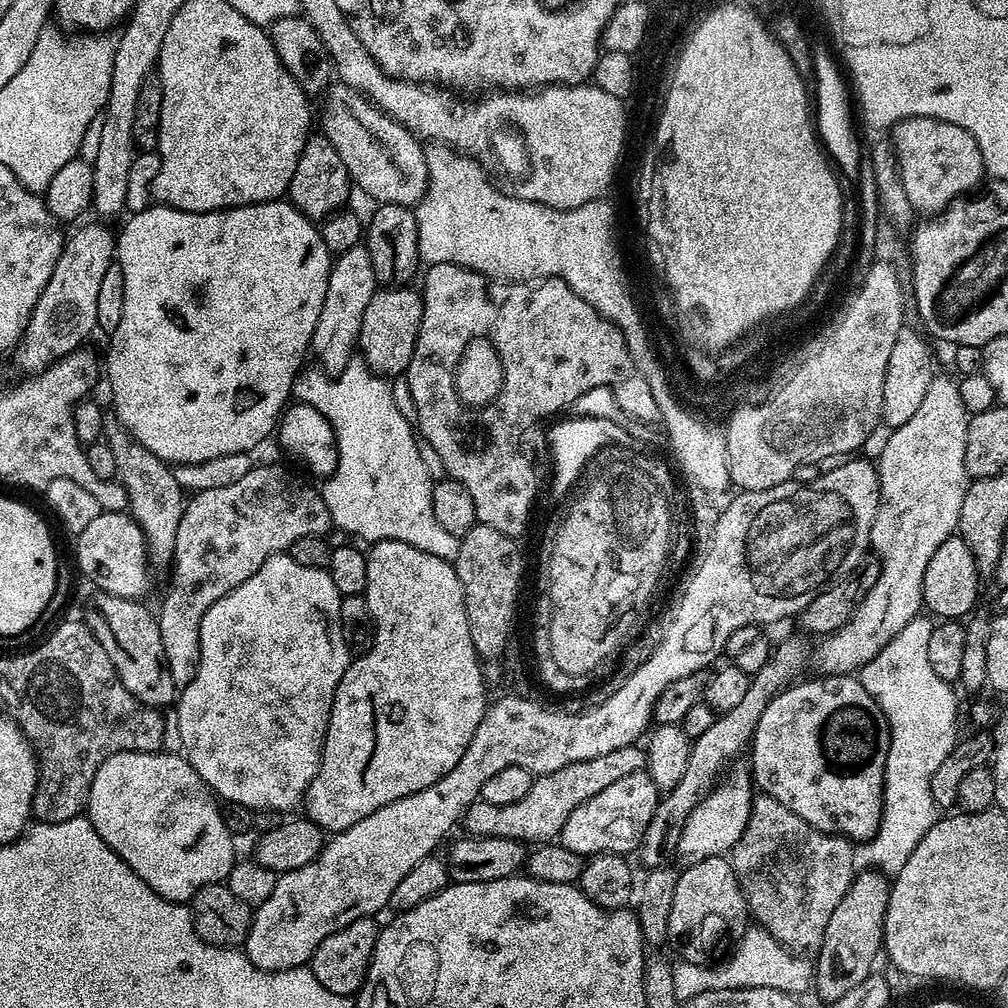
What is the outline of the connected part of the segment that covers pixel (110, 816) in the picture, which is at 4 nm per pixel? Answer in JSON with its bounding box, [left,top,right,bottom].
[86,750,238,902]

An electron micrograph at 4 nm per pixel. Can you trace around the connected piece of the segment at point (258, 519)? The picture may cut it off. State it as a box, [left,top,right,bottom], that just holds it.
[158,464,332,690]

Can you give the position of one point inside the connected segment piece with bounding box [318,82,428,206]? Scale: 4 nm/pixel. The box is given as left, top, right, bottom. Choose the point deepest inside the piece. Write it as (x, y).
(384, 159)

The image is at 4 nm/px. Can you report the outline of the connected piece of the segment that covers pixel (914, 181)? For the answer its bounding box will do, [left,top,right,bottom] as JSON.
[890,116,985,214]

